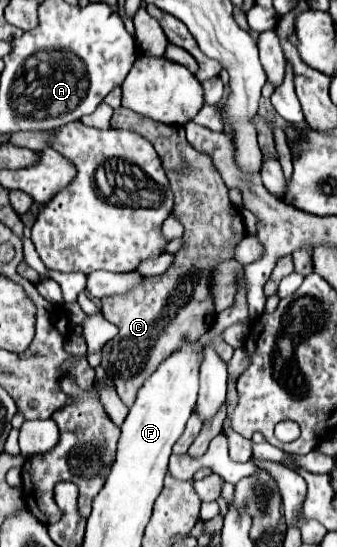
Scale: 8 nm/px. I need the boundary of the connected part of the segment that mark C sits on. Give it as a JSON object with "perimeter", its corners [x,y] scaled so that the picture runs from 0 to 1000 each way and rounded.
{"perimeter":[[[344,199],[332,210],[332,232],[338,236],[386,236],[398,243],[415,243],[433,250],[457,272],[469,276],[487,313],[504,327],[510,349],[516,349],[516,397],[540,404],[546,411],[546,455],[522,466],[516,484],[469,506],[439,506],[427,521],[392,528],[374,539],[332,539],[303,547],[303,576],[350,598],[350,612],[320,623],[303,634],[303,660],[297,667],[309,671],[315,686],[332,689],[344,715],[374,744],[386,744],[404,733],[404,718],[421,707],[421,700],[463,678],[463,671],[481,664],[487,653],[499,653],[516,638],[528,638],[546,623],[588,623],[635,590],[635,558],[629,558],[629,539],[623,539],[623,503],[629,492],[671,473],[688,473],[694,452],[730,433],[730,415],[712,397],[712,386],[682,371],[677,364],[677,342],[659,331],[647,309],[635,309],[635,298],[623,294],[623,283],[588,280],[570,272],[570,265],[552,258],[546,232],[540,229],[481,229],[475,221],[445,221],[386,199]]]}

